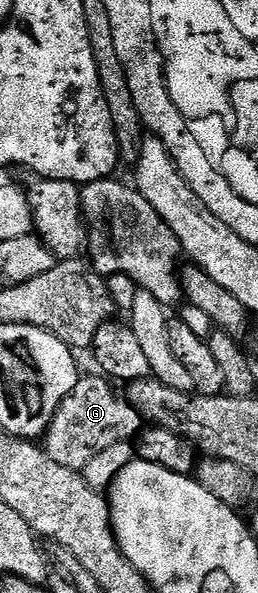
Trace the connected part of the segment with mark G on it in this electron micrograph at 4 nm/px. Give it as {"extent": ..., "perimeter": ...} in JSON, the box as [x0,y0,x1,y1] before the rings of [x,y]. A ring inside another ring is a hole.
{"extent":[46,374,146,470],"perimeter":[[[100,374],[95,375],[81,375],[80,380],[74,386],[74,390],[70,390],[68,397],[58,406],[46,433],[48,456],[54,458],[54,462],[67,468],[83,470],[95,456],[102,454],[102,450],[106,450],[107,447],[114,446],[123,440],[131,441],[133,436],[139,433],[146,424],[145,417],[132,405],[132,401],[128,399],[127,395],[120,393],[119,396],[116,393],[117,385],[111,379]]]}

